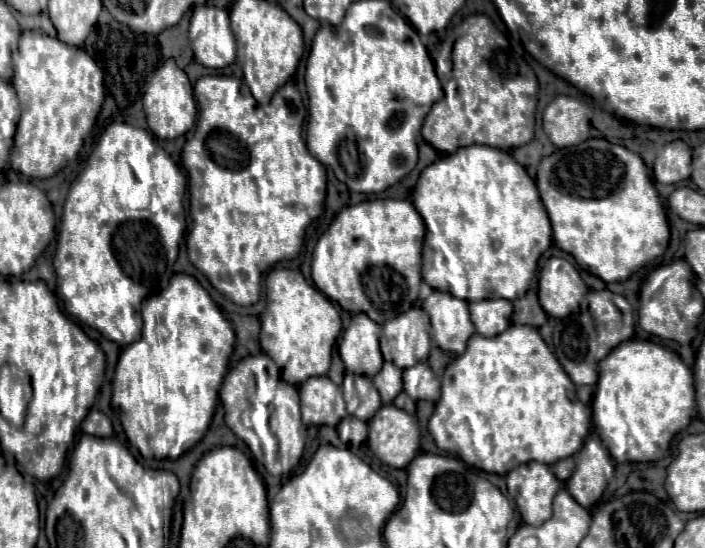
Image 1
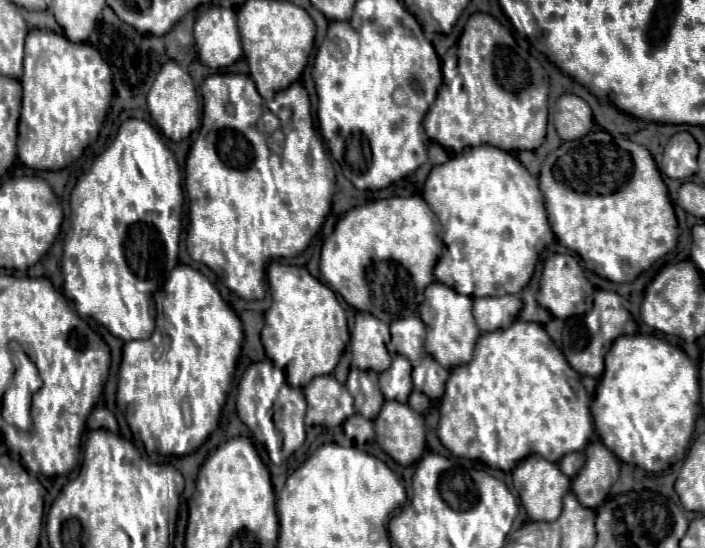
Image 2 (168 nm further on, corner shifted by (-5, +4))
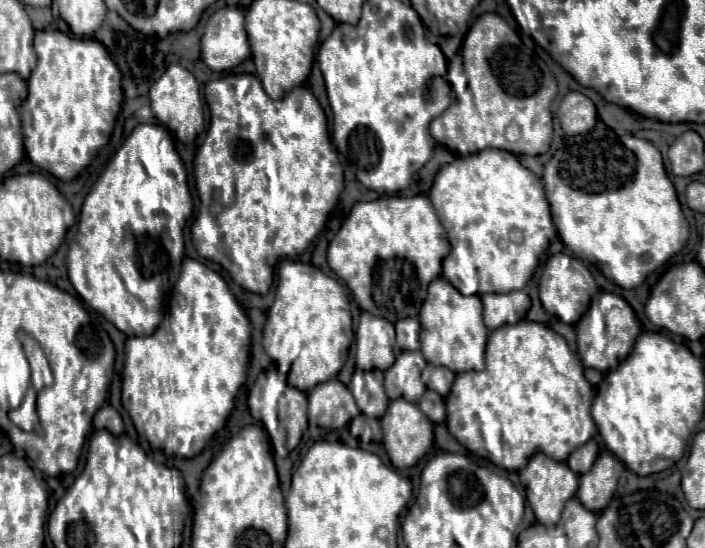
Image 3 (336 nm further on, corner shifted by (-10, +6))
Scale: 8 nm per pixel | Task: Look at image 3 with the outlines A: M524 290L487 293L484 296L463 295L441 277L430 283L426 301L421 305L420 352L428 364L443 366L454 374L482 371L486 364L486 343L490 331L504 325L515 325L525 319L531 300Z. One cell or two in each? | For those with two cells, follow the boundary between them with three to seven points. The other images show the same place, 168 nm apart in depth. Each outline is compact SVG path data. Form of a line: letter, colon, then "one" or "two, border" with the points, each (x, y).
A: two, border (480, 296), (481, 317), (483, 323), (490, 330)

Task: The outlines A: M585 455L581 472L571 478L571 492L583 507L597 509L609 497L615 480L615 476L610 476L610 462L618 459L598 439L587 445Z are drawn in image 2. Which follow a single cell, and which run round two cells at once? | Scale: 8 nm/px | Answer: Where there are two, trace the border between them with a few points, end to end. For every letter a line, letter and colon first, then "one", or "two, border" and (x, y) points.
A: one

